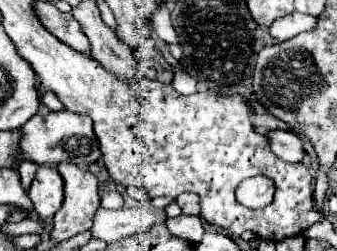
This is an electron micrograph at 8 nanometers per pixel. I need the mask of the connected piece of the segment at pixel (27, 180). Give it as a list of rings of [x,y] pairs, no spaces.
[[[24,161],[20,167],[18,167],[18,173],[20,173],[20,179],[22,179],[22,187],[28,191],[28,185],[32,183],[32,177],[36,175],[36,169],[38,169],[38,165],[34,165],[34,163],[28,163],[28,161]]]

